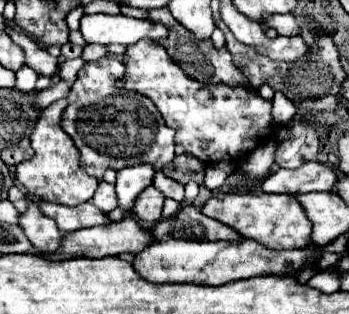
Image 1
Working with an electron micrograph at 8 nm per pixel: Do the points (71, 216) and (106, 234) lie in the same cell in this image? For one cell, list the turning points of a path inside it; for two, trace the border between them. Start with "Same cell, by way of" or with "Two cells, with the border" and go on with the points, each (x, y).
Two cells, with the border (64, 234), (71, 233), (71, 231), (78, 231), (79, 229), (89, 227), (110, 225), (112, 222)

